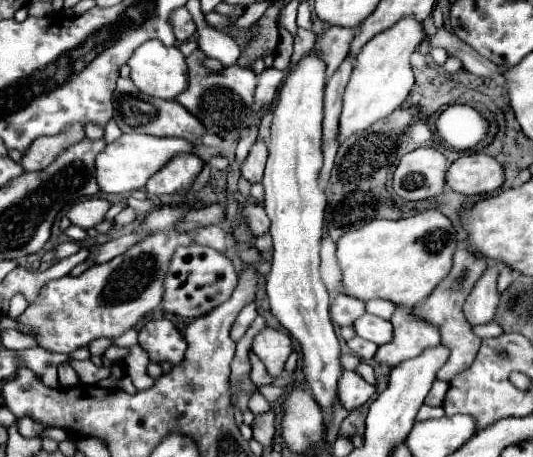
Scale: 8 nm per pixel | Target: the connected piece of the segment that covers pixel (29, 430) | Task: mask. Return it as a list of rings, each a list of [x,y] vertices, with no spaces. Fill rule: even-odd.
[[[30,417],[18,419],[18,431],[20,431],[22,437],[38,437],[42,429],[44,427],[38,427],[38,423],[34,423]]]

